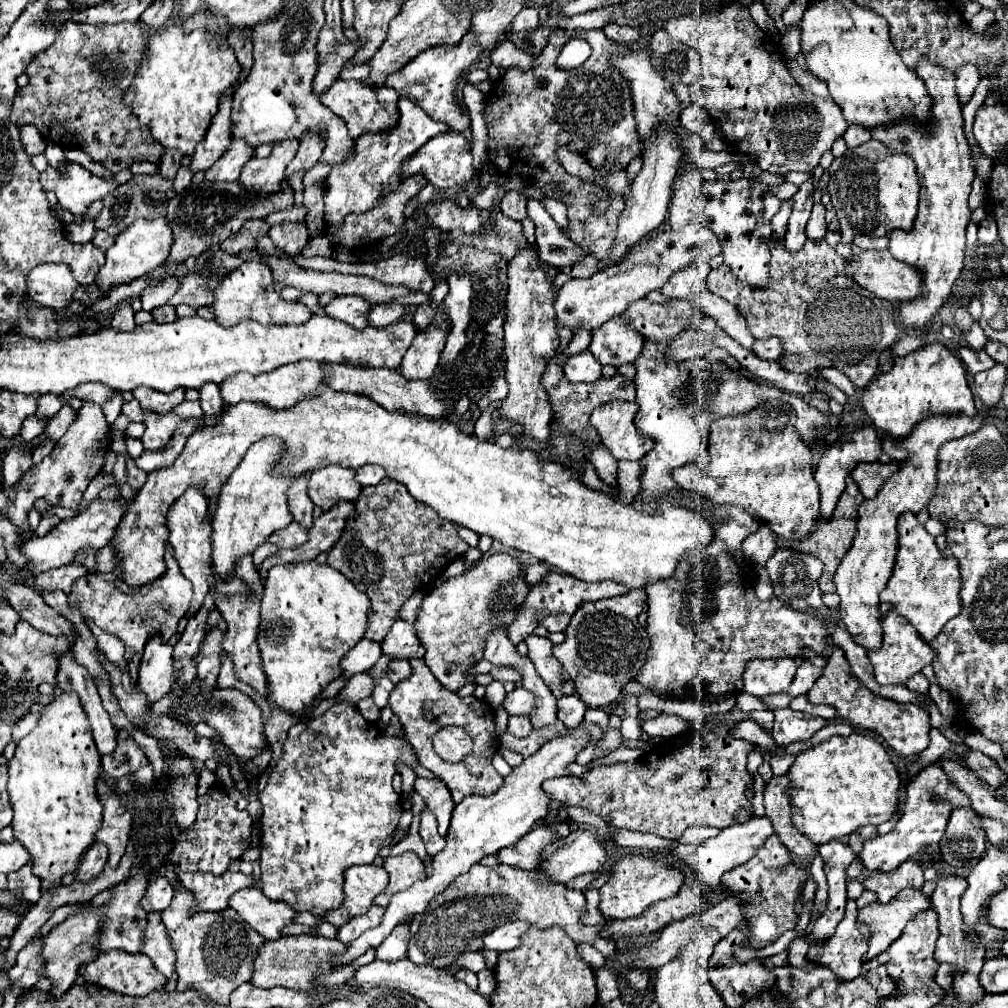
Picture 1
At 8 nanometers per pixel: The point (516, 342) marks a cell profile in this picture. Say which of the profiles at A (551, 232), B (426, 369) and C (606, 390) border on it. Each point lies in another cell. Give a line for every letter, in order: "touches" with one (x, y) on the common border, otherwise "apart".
A: touches (538, 254)
B: apart
C: touches (543, 387)

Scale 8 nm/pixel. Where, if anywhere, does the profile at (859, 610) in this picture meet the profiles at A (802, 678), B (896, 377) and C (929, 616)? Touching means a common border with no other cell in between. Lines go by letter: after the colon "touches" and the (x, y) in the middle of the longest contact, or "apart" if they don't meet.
A: apart
B: touches (937, 414)
C: touches (896, 551)

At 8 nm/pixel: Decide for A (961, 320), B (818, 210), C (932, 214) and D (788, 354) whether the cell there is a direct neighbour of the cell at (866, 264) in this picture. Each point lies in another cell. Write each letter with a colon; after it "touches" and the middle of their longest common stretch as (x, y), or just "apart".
A: apart
B: apart
C: touches (914, 269)
D: touches (859, 285)

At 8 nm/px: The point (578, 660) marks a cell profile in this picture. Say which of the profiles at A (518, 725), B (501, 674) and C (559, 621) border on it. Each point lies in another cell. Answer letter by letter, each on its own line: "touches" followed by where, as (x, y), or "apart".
A: apart
B: apart
C: touches (568, 624)

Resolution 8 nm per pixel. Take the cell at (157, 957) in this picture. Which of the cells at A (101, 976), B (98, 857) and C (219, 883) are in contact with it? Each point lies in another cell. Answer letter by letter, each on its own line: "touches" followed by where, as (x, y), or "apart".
A: touches (153, 964)
B: apart
C: apart

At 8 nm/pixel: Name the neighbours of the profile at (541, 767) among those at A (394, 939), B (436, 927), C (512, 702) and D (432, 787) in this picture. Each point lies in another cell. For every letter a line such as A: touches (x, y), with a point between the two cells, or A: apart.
A: touches (389, 933)
B: touches (445, 889)
C: apart
D: touches (450, 820)

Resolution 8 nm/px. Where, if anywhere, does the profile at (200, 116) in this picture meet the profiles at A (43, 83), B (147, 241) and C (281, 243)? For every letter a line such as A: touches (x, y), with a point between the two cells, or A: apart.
A: touches (135, 115)
B: apart
C: apart

